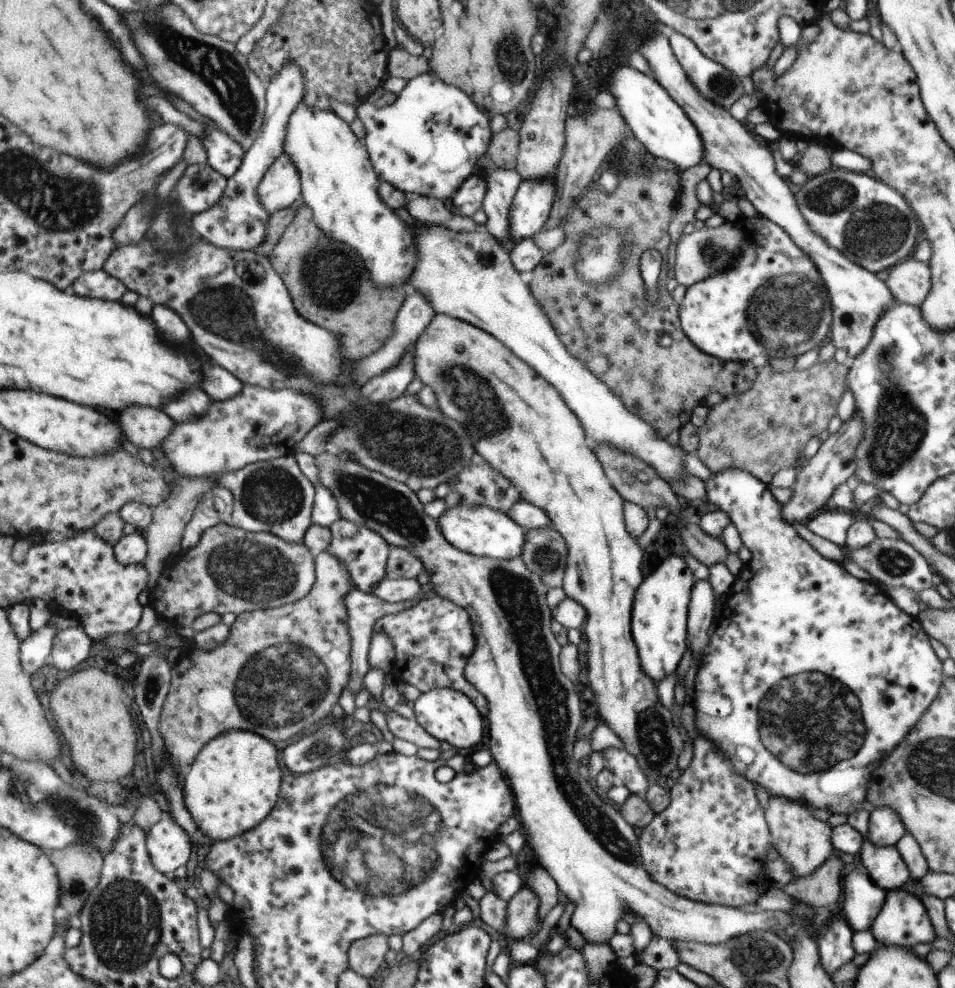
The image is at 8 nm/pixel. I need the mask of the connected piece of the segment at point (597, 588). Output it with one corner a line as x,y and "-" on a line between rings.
435,313
413,348
415,377
422,385
433,388
439,412
447,412
451,420
465,424
466,432
471,432
470,440
474,441
477,456
506,477
521,493
522,500
546,513
550,527
563,536
568,552
561,590
586,613
587,624
583,632
588,648
587,678
593,688
600,720
622,741
624,750
637,758
643,772
657,770
647,774
650,783
657,776
667,776
677,764
683,740
671,724
669,710
649,708
657,704
657,696
651,680
641,672
630,629
634,595
642,584
639,570
641,548
625,530
622,497
609,478
605,478
605,470
601,470
596,454
587,448
577,418
565,408
557,392
541,376
509,354
509,350
493,336
466,321

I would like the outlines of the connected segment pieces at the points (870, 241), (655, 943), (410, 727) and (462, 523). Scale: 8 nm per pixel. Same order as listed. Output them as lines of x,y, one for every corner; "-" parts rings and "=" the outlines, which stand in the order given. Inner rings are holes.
831,168
815,177
807,178
807,181
797,186
798,208
802,216
806,218
811,230
825,238
827,245
838,249
845,257
859,264
868,272
876,273
887,266
893,267
895,262
905,258
909,250
913,248
913,240
917,234
917,224
913,218
914,212
909,210
895,189
885,186
879,180
871,178
870,173
850,172
843,168
=
653,934
647,945
633,957
637,963
655,969
655,971
675,969
680,963
672,942
=
370,694
365,707
367,709
376,709
383,713
385,722
387,723
387,730
393,737
410,742
411,744
414,744
417,749
437,749
443,746
441,742
437,741
434,737
431,737
421,725
416,724
414,719
409,720
401,718
401,716
396,714
392,709
388,710
381,702
376,702
=
461,504
446,510
437,519
442,536
460,552
471,555
512,560
520,558
525,550
526,532
506,513
488,507
467,507

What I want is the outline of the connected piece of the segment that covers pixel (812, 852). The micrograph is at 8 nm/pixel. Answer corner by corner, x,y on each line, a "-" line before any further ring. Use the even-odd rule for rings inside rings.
771,795
764,809
764,820
770,835
770,846
779,854
781,860
789,864
794,877
803,877
826,863
831,854
829,825
815,820
811,808
803,803

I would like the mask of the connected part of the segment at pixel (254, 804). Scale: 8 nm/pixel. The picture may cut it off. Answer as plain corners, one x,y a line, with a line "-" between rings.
230,731
211,740
183,778
186,808
213,843
261,824
278,807
283,770
273,742
252,731

